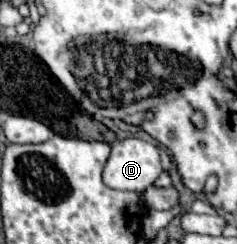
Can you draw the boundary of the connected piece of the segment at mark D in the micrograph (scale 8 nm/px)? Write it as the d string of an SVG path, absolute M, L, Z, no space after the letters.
M128 137L112 145L104 167L104 183L118 191L144 191L162 173L160 153L154 143Z

